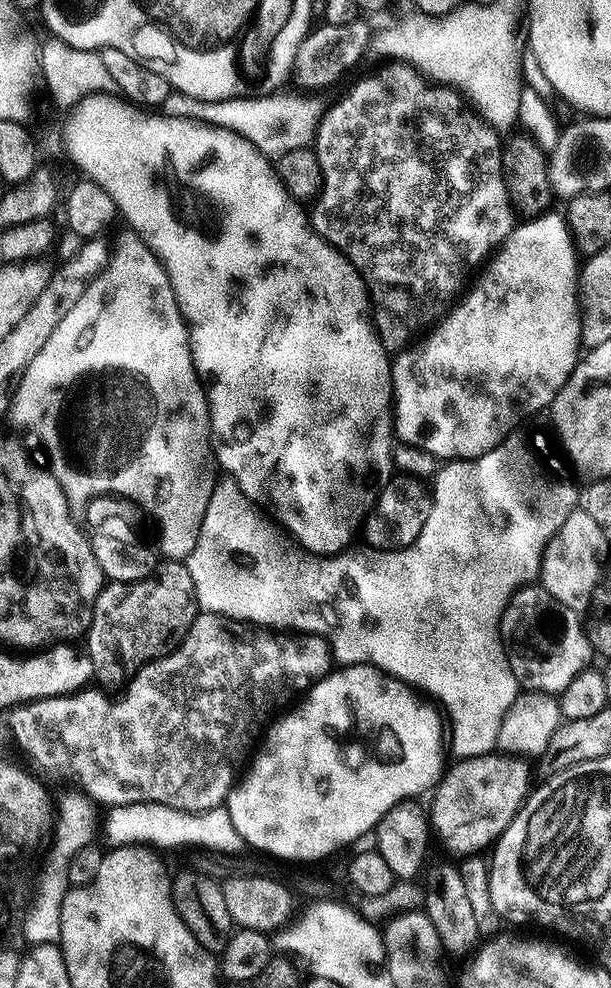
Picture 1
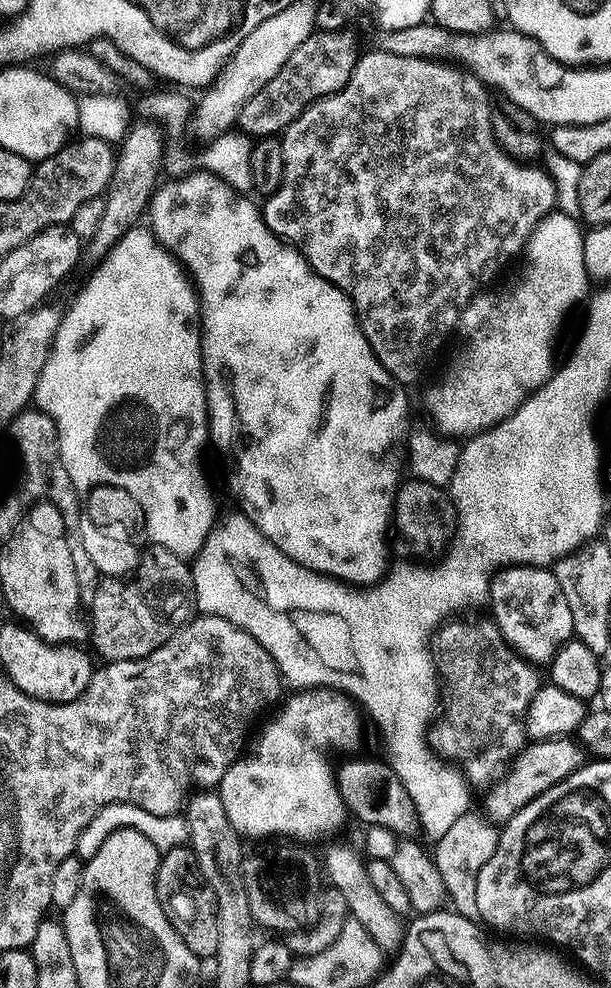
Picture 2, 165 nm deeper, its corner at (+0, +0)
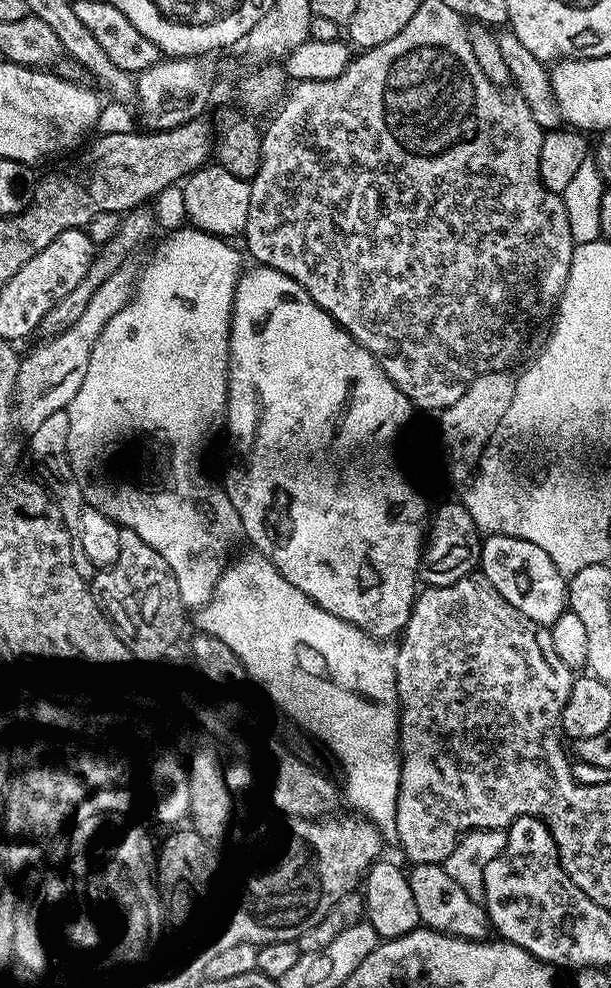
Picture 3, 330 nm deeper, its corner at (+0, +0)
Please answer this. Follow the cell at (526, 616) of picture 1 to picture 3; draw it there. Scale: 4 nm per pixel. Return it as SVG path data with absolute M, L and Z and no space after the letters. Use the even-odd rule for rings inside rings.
M488 534L480 545L479 571L506 598L514 610L518 610L530 622L551 626L568 608L568 586L563 572L550 562L550 554L534 542L526 542L513 536Z

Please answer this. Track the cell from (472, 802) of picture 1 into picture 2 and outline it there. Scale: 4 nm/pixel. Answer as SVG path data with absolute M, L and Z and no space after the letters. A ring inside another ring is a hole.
M557 738L529 743L523 752L518 753L502 778L485 791L489 792L484 796L483 815L493 822L507 822L515 812L522 810L522 806L526 806L538 794L550 790L550 786L562 782L562 778L571 772L583 768L585 763L585 749L575 739Z

